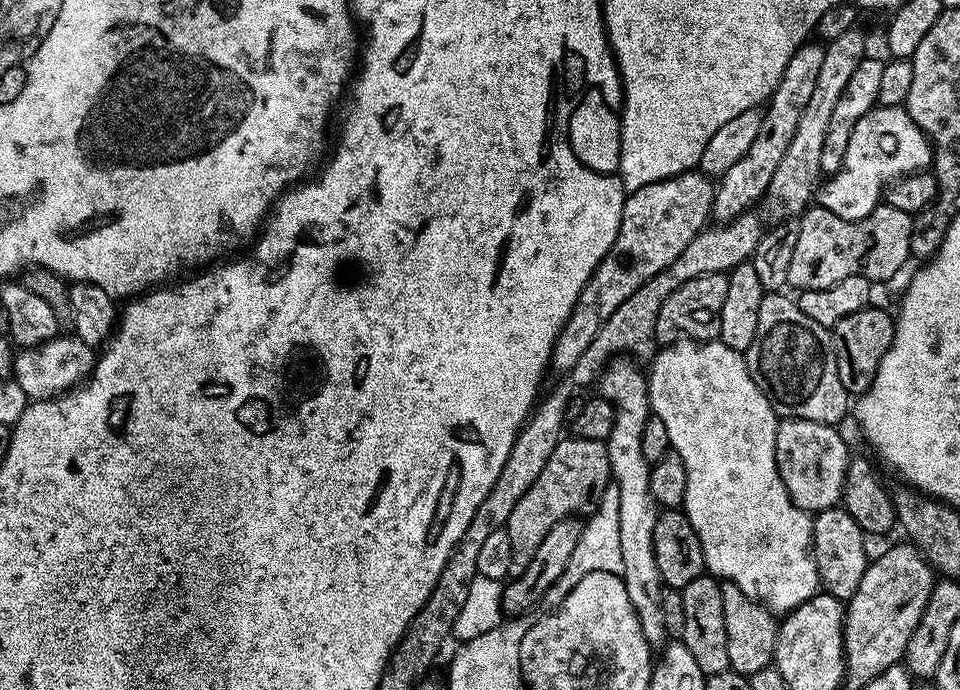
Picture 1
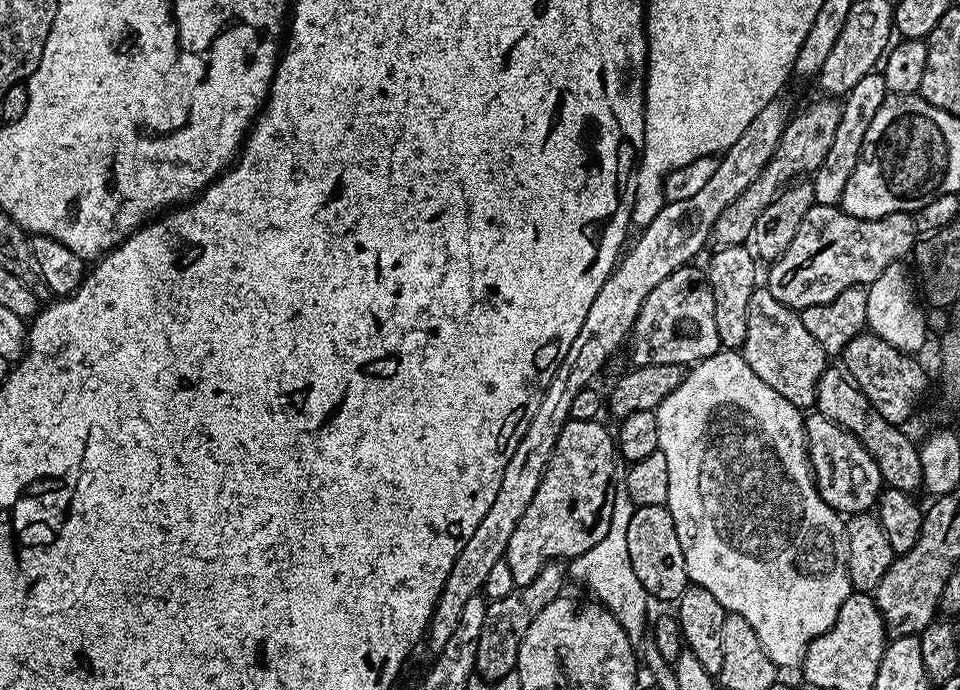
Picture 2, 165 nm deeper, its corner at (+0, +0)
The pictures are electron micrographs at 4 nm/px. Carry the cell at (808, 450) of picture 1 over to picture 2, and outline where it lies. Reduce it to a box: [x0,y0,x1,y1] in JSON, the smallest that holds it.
[804,411,885,517]

